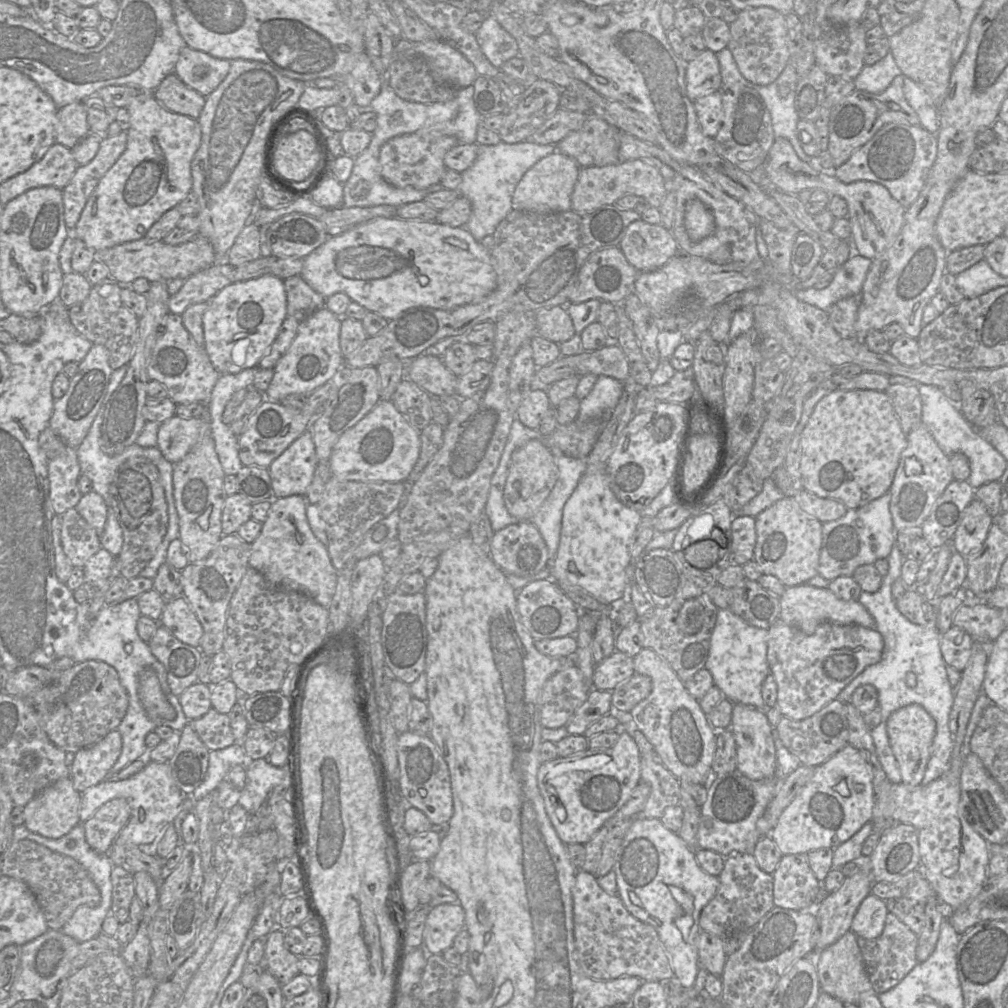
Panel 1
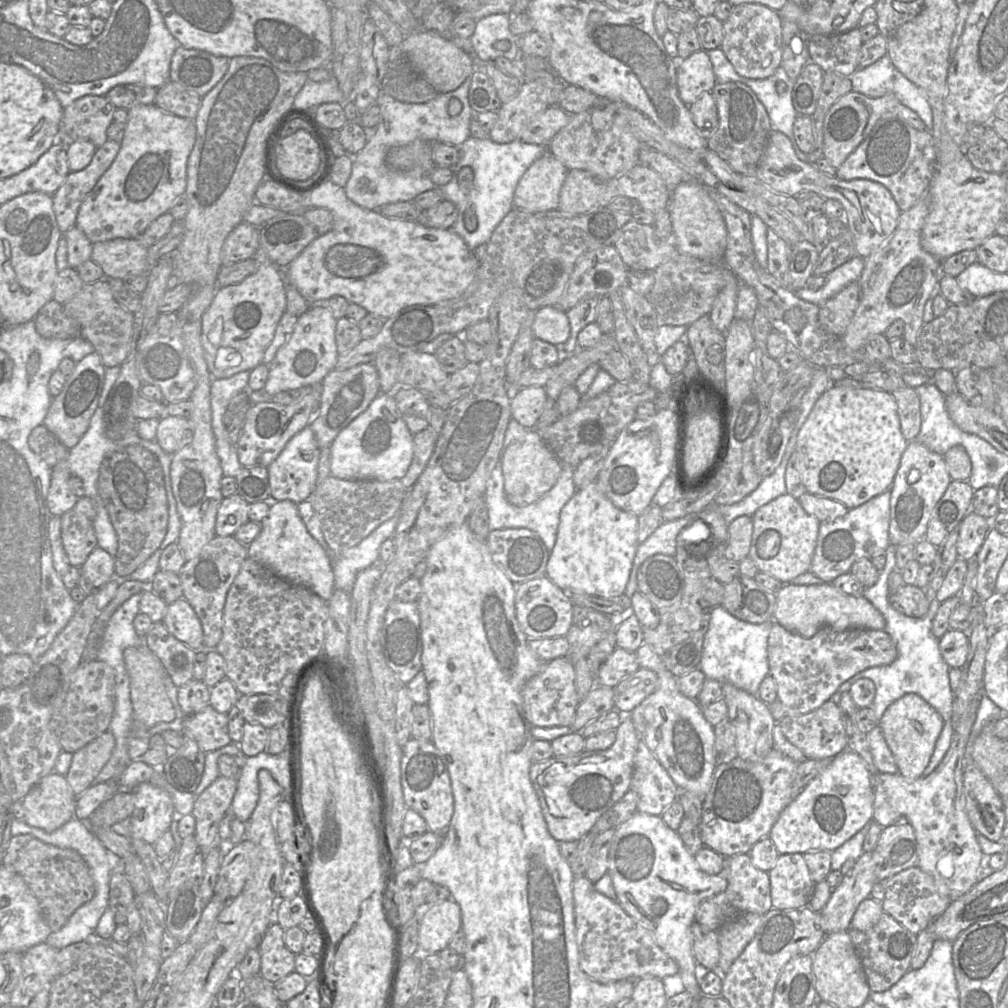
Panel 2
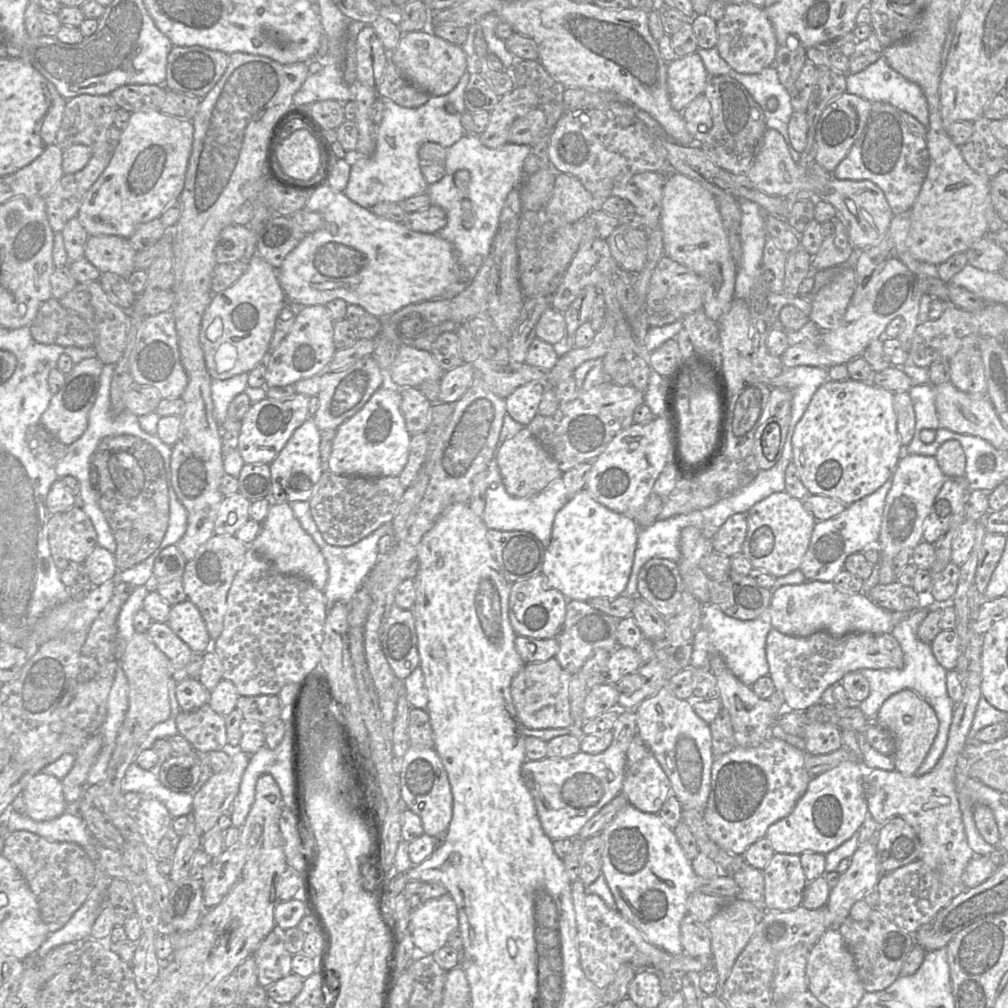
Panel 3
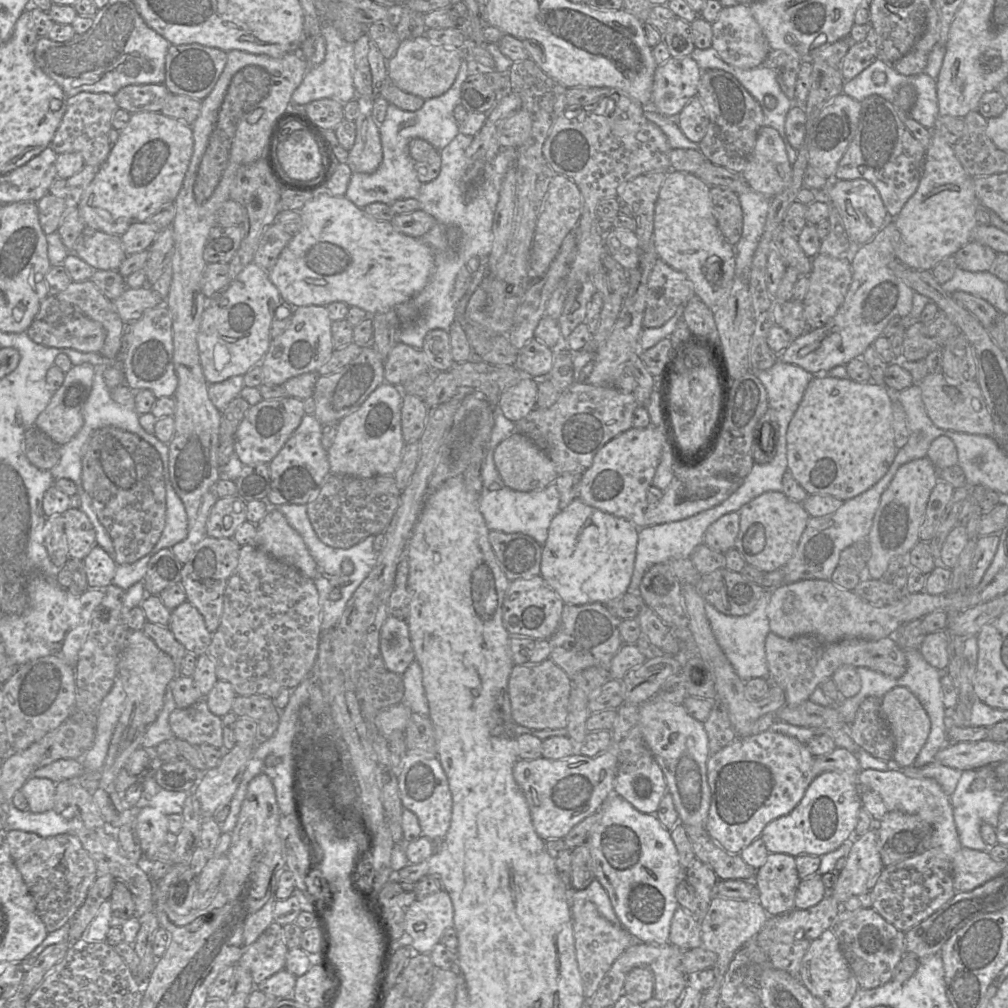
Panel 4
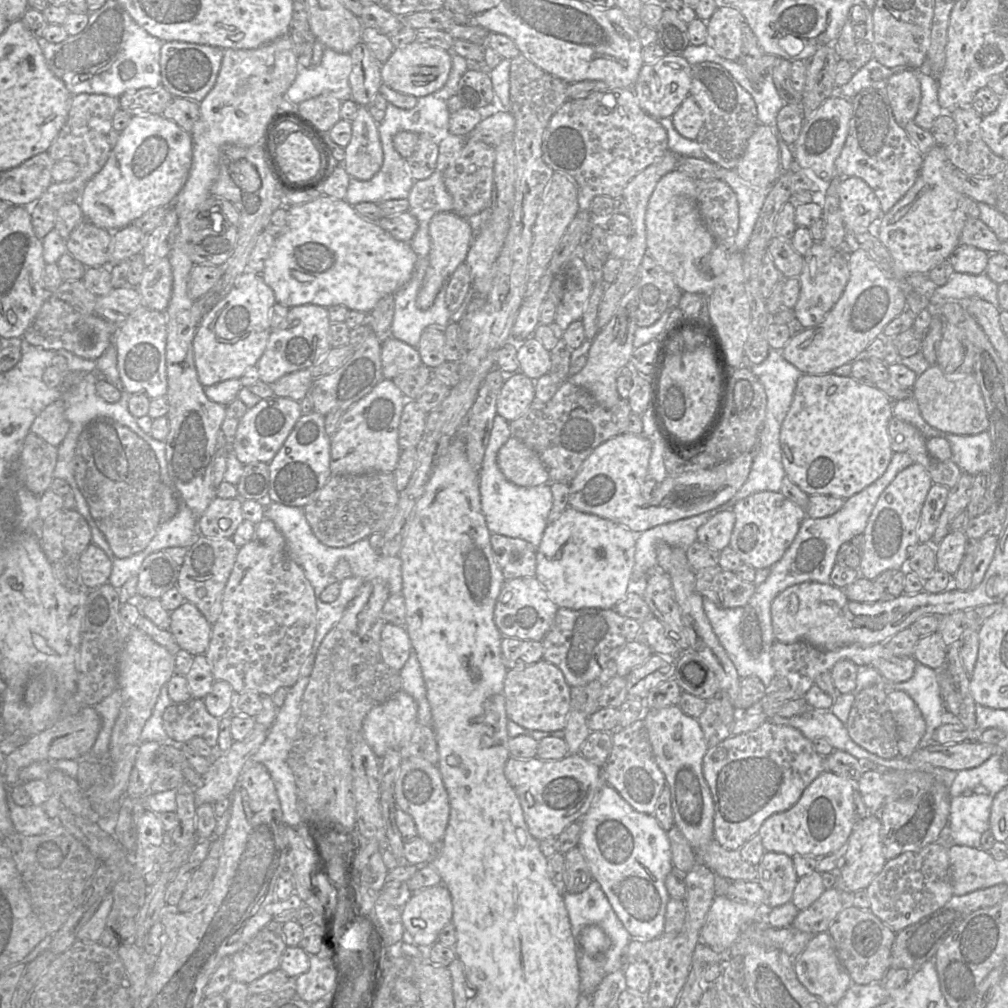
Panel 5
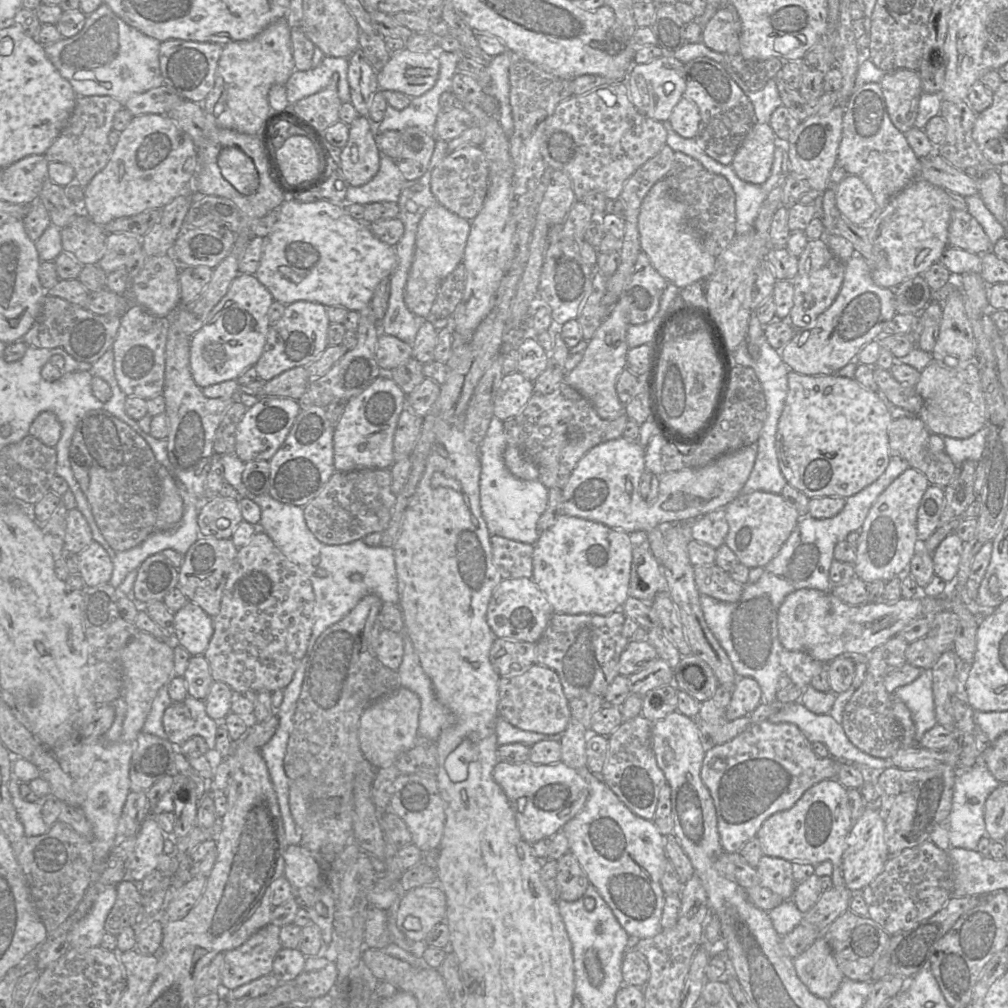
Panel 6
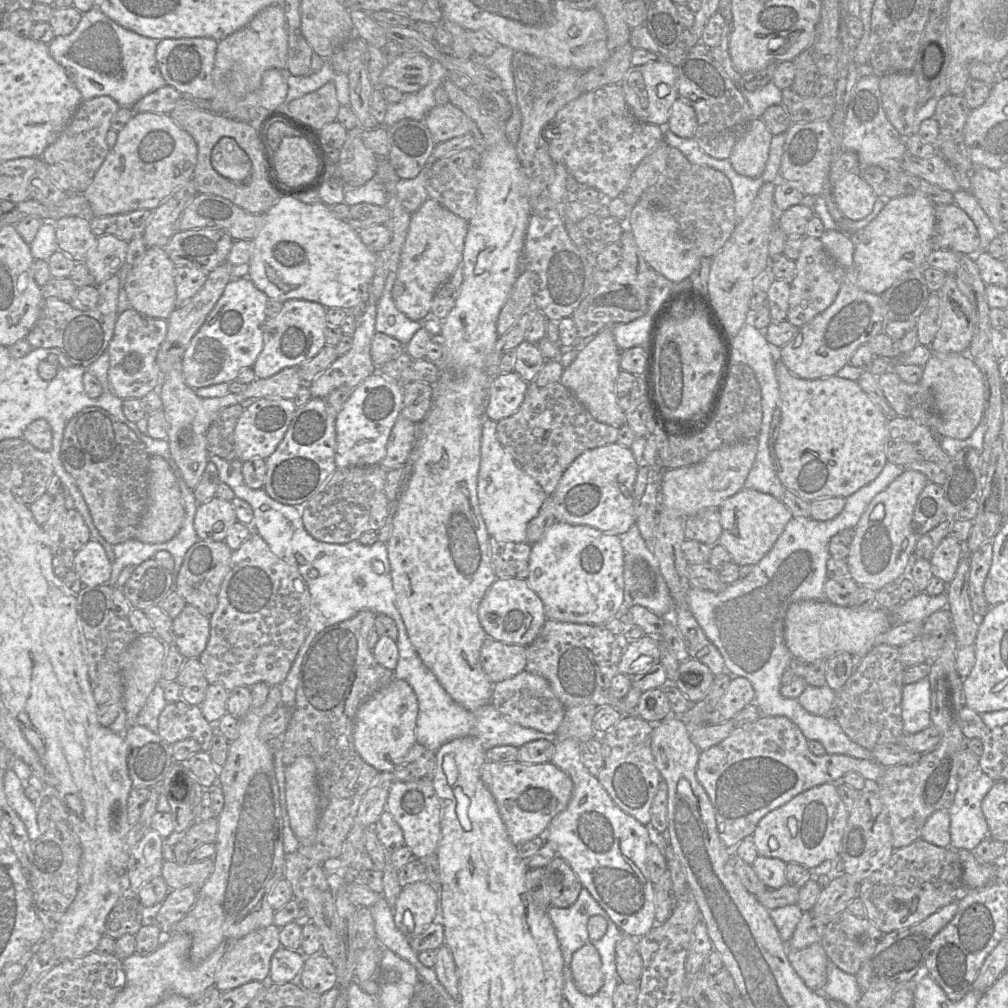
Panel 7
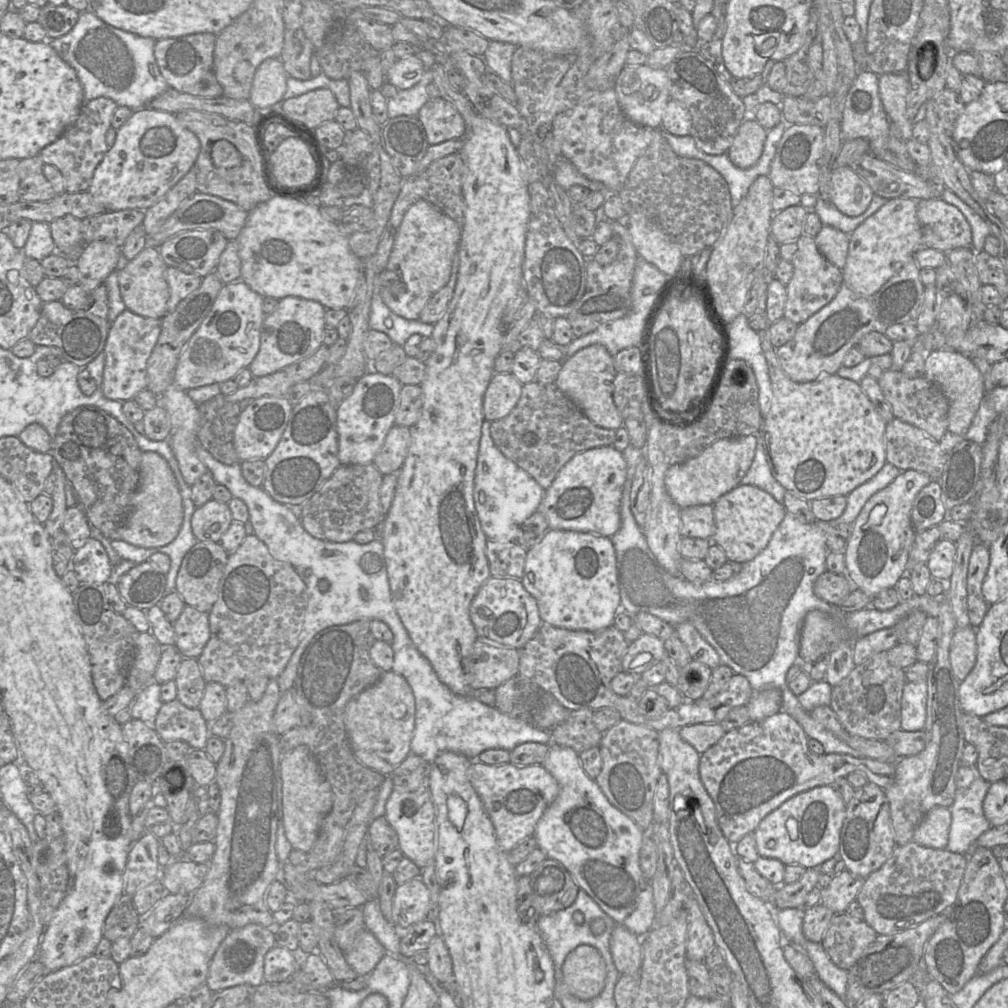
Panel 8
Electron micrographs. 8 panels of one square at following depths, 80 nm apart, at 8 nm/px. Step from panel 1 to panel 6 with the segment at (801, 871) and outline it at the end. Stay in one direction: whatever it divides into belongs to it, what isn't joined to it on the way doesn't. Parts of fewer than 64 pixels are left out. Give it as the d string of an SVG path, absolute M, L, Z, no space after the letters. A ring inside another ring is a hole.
M763 855L756 866L762 887L779 895L783 901L792 899L796 882L793 879L792 862L783 858Z

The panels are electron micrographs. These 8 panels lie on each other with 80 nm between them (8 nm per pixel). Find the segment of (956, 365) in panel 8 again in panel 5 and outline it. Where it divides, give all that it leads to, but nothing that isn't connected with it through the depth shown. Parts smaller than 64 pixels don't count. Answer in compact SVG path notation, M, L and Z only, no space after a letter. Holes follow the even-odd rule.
M938 364L930 365L912 387L923 419L932 427L957 435L988 431L989 420L984 398L974 373L949 374Z

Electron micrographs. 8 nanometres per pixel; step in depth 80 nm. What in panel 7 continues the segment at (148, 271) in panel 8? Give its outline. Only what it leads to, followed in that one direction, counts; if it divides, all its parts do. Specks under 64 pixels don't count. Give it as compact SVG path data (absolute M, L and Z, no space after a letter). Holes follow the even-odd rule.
M147 248L139 264L125 269L125 291L130 307L150 318L167 319L177 307L174 269L164 249Z

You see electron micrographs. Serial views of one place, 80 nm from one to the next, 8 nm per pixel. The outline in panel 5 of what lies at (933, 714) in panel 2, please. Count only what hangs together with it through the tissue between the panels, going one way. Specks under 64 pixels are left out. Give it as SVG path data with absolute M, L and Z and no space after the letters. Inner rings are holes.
M888 691L887 704L898 728L899 757L908 759L926 732L925 720L916 703L904 691Z

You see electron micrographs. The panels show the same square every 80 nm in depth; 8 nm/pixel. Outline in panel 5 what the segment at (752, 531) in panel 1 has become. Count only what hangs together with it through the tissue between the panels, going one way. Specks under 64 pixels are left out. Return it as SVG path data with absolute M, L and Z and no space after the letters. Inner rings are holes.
M732 509L718 512L698 528L697 540L721 551L729 545L734 524L735 513Z

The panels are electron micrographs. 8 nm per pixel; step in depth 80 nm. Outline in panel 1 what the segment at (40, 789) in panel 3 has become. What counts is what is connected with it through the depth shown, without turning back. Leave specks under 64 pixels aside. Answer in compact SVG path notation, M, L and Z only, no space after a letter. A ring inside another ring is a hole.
M70 777L62 778L43 789L24 807L24 824L26 828L46 838L58 839L70 832L80 823L79 807L81 792L75 790Z

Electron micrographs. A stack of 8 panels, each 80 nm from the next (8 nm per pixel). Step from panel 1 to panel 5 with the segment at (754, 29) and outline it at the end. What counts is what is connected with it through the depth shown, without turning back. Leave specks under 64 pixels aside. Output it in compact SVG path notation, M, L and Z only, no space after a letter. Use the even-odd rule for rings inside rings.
M720 4L707 24L705 44L728 60L737 61L743 53L744 27L748 25L741 12Z

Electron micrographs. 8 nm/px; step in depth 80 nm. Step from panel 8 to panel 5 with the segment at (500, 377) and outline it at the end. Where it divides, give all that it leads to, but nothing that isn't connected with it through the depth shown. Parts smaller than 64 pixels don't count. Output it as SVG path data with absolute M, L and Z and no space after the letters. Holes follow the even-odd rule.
M521 371L507 375L496 402L496 412L508 422L521 417L535 398L535 380Z

